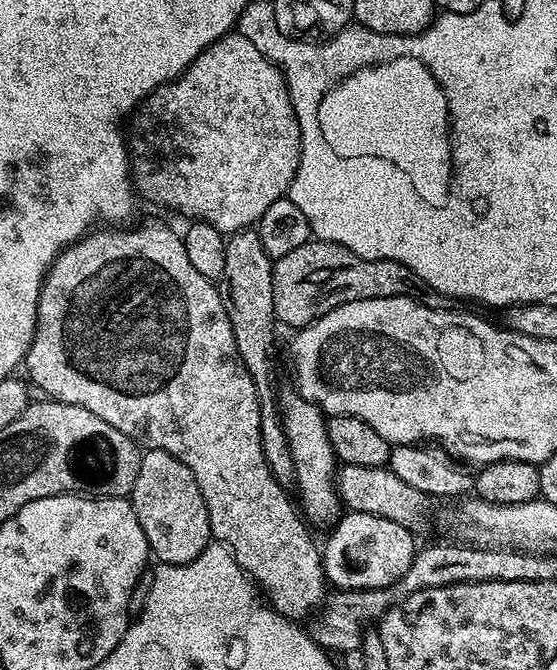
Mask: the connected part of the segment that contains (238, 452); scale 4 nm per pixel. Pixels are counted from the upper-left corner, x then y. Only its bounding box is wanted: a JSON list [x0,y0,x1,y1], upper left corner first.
[26,224,326,622]

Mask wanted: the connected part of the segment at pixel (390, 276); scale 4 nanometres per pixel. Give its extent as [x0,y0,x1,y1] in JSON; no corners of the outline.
[272,238,454,330]

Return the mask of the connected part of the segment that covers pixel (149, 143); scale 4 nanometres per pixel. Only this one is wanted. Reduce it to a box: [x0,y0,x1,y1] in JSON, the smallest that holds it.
[127,34,300,234]

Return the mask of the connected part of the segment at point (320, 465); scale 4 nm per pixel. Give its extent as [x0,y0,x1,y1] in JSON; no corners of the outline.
[282,391,342,525]

